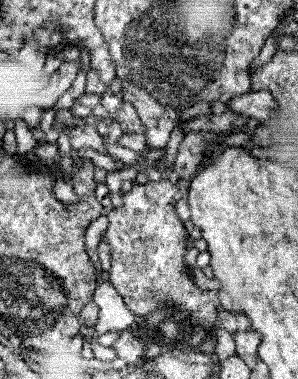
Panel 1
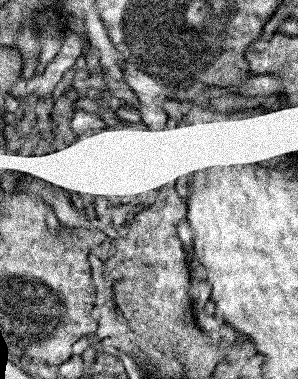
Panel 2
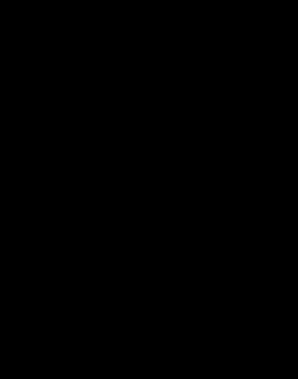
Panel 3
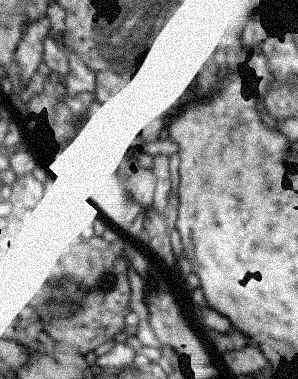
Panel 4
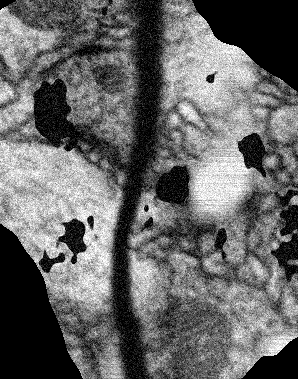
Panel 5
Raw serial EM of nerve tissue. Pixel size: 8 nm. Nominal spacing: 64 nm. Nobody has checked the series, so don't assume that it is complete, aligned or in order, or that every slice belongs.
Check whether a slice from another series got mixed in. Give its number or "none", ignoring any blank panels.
none

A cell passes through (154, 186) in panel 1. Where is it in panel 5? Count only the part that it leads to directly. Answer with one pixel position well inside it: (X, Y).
(108, 97)

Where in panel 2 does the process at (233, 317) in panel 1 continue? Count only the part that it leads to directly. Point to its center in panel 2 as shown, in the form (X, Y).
(227, 369)

